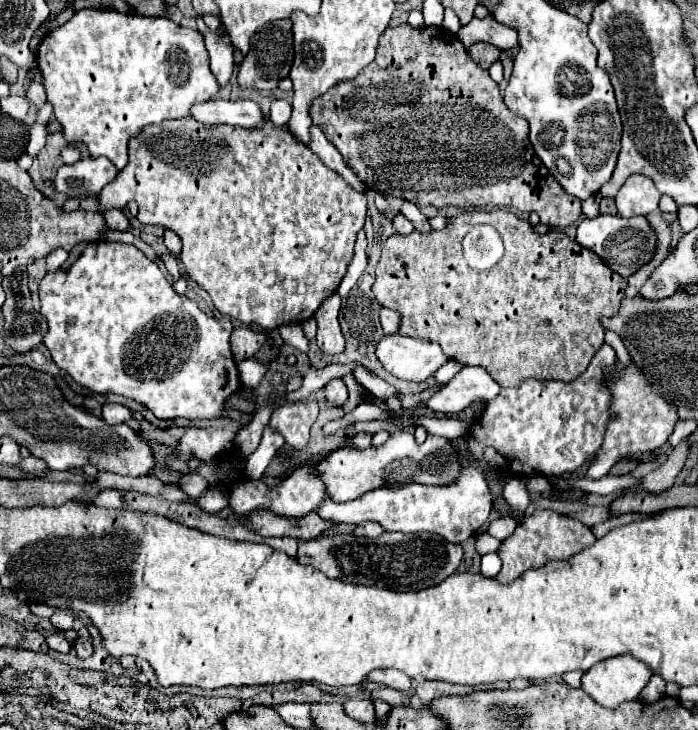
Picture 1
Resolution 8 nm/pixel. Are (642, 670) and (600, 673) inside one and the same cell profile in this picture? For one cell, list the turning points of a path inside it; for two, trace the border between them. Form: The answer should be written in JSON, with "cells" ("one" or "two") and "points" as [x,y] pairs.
{"cells":"one","points":[[609,673]]}

